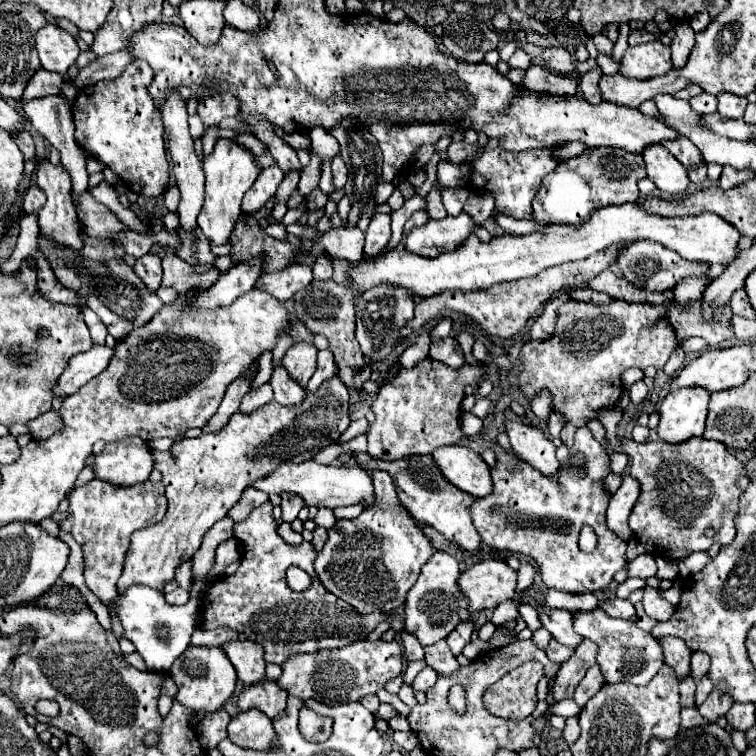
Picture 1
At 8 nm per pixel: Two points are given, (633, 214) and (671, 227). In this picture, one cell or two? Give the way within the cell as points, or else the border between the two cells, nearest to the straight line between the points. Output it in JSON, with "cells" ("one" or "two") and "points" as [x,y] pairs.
{"cells":"one","points":[[652,229]]}

